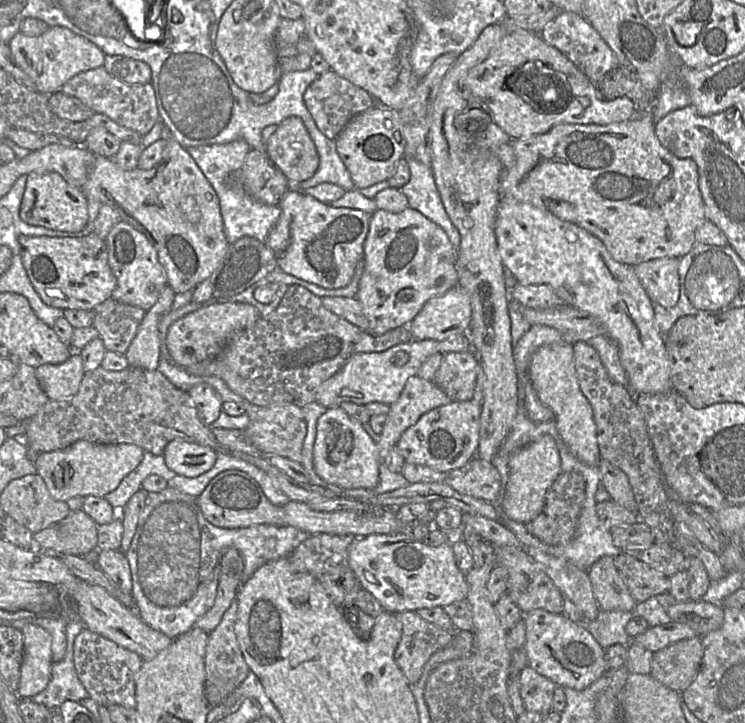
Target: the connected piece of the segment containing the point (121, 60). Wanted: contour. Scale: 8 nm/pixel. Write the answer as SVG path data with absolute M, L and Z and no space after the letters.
M106 55L103 67L109 74L127 84L144 84L151 81L150 66L140 60L122 55Z

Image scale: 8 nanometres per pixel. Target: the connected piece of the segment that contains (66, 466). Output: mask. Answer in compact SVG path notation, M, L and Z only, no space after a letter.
M79 440L62 450L39 453L35 465L37 474L44 480L51 497L66 502L76 496L106 496L140 464L143 454L144 450L135 444L104 445Z

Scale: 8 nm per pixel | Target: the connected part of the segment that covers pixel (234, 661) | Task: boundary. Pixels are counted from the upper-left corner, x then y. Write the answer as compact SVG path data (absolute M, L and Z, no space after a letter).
M234 600L218 626L208 634L205 652L205 696L211 707L221 704L244 681L250 671L234 631L237 609L238 605Z

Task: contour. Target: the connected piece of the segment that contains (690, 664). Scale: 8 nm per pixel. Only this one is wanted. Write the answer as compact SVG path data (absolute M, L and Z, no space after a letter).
M699 635L675 642L654 652L650 675L663 685L683 692L694 681L703 653Z

